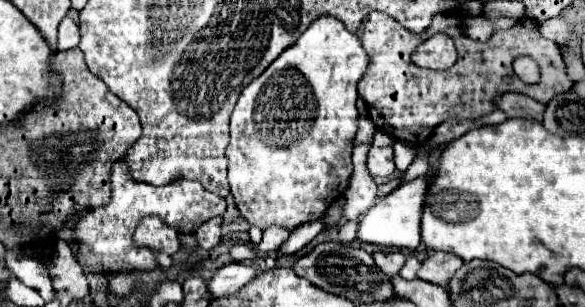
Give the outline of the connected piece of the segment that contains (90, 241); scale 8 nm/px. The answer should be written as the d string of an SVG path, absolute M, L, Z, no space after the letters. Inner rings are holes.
M120 159L112 169L112 201L106 207L98 207L94 211L88 211L86 217L76 225L74 237L78 241L80 259L84 263L92 265L94 269L100 269L98 263L102 263L104 271L150 271L150 269L156 267L154 253L152 251L140 251L132 243L132 233L134 233L134 229L136 229L136 225L140 223L142 217L158 215L178 233L194 233L208 219L212 219L216 215L222 215L224 211L226 211L226 201L222 197L206 191L198 181L180 181L180 183L172 183L172 185L164 185L164 187L154 187L154 185L146 185L146 183L134 183L130 179L130 175L126 173L126 163Z

